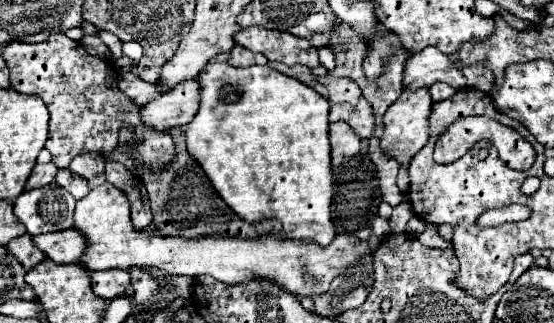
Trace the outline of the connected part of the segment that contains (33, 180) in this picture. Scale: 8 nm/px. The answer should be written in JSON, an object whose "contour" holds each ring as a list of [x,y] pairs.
{"contour":[[[48,162],[48,164],[36,164],[28,182],[26,182],[26,190],[34,190],[34,188],[40,188],[40,186],[46,186],[46,184],[52,184],[54,182],[54,174],[58,172],[58,168]]]}

